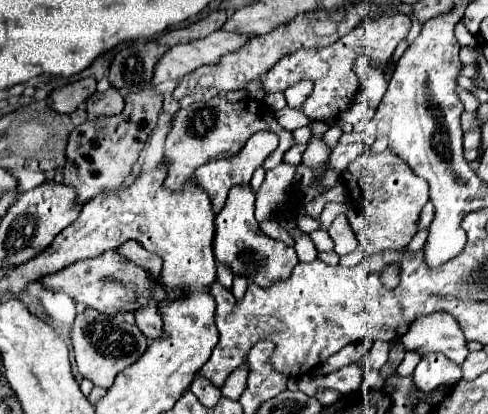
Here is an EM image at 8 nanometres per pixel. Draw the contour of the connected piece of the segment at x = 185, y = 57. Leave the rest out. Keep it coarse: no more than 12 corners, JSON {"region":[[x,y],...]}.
{"region":[[214,31],[174,45],[154,67],[152,85],[214,65],[252,37]]}

